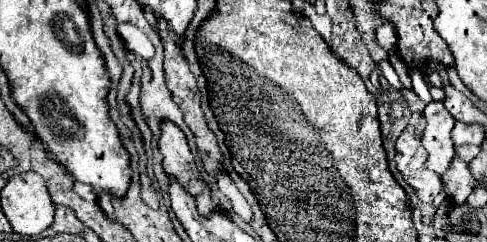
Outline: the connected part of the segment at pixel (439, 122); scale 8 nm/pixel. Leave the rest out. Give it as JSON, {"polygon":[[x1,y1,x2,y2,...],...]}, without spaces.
{"polygon":[[429,102,423,114,427,118,427,126,423,130,423,146,429,154,427,168,443,176,455,154,455,146,451,140,451,128,455,124,455,118,443,106,443,102]]}

